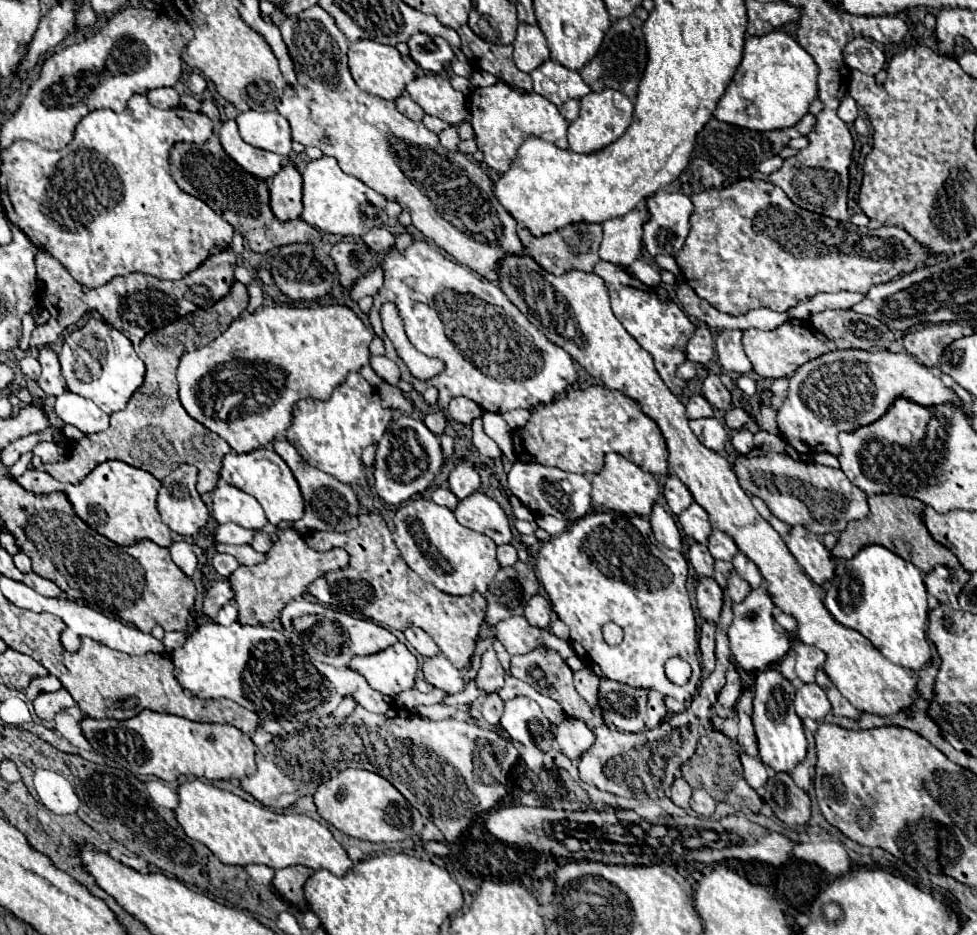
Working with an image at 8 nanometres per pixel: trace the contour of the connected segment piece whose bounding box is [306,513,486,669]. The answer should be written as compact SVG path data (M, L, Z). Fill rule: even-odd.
M378 513L360 515L360 525L354 531L310 533L306 535L306 543L318 551L342 547L350 555L348 569L326 573L308 585L308 593L314 595L320 603L344 613L360 613L376 621L378 625L388 625L398 631L416 625L434 639L442 655L456 669L466 669L470 665L470 657L474 653L476 639L484 623L486 599L480 593L472 593L466 597L446 595L444 591L438 591L434 585L426 583L414 571L410 571L396 543L392 541L388 525Z

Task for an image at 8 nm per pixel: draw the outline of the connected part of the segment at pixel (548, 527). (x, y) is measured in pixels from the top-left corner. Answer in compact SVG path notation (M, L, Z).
M550 515L536 517L536 523L538 523L540 529L548 531L550 535L558 535L558 533L562 533L562 531L566 529L566 523L564 523L564 521L560 521L560 519L556 519L556 517L550 517Z

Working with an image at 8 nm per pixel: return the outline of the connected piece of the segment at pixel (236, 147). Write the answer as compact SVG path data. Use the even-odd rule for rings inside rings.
M224 121L222 129L220 129L220 143L224 147L224 151L250 175L254 175L256 179L270 179L274 177L280 169L282 169L282 157L270 151L262 151L256 149L252 145L248 145L246 141L242 141L236 121Z

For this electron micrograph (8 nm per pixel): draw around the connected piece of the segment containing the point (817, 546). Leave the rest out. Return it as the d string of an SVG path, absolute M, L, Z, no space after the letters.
M792 527L786 545L790 553L796 557L798 565L814 583L822 585L824 581L830 581L834 577L834 567L836 567L834 557L824 547L818 535L814 535L806 527Z

